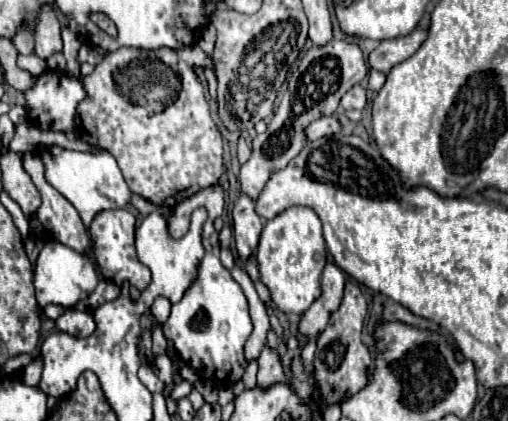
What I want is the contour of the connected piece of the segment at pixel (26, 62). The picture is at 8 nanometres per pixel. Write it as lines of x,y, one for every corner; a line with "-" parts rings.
18,55
18,67
30,71
34,77
42,75
46,71
46,61
42,61
38,55

